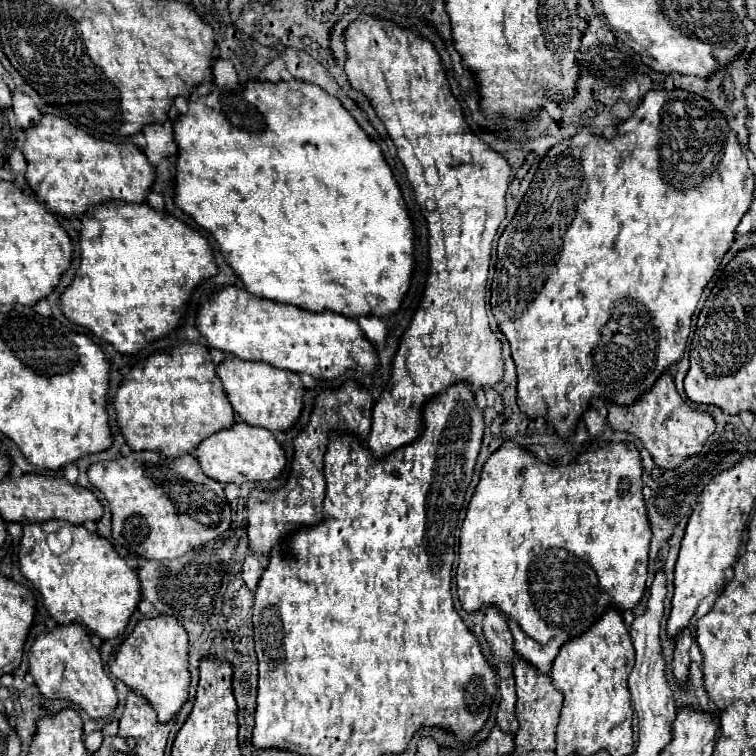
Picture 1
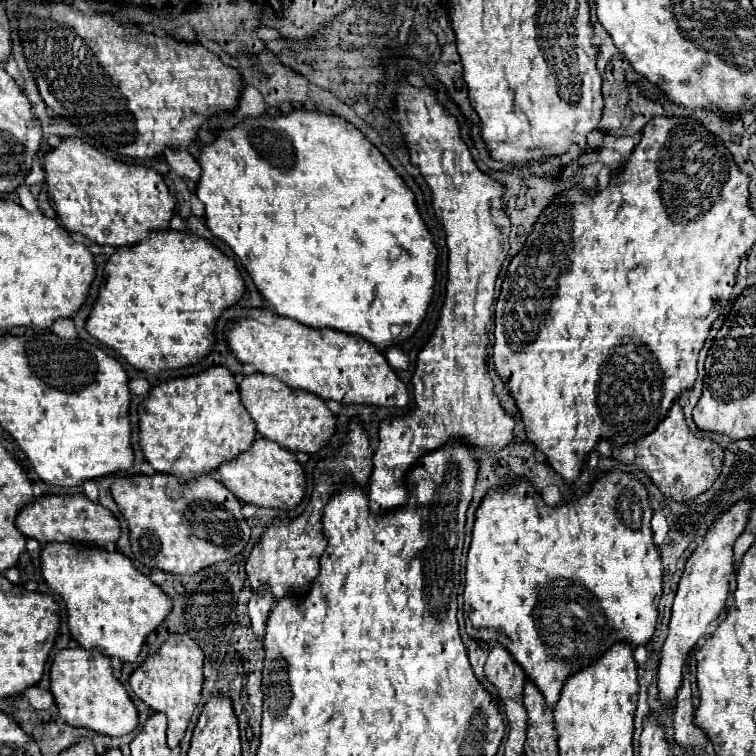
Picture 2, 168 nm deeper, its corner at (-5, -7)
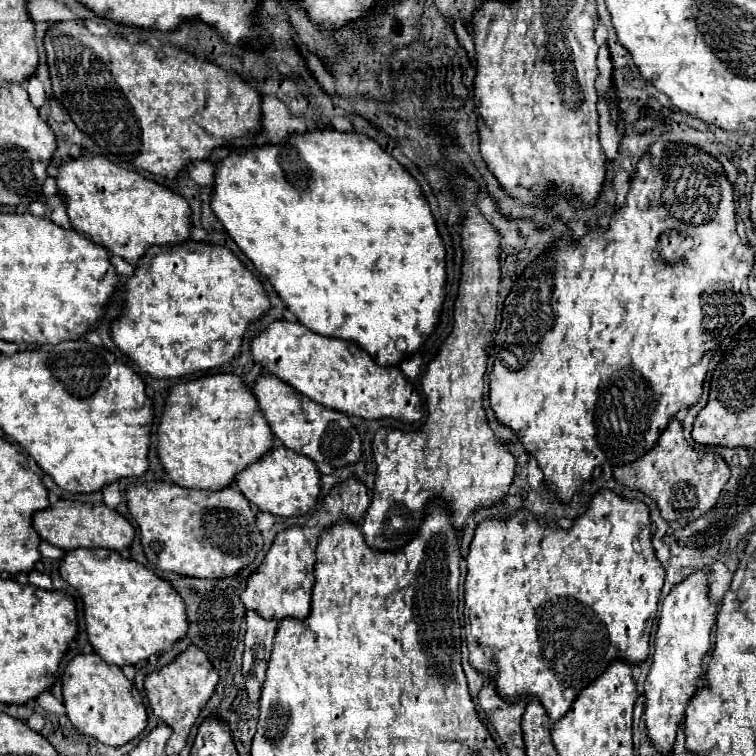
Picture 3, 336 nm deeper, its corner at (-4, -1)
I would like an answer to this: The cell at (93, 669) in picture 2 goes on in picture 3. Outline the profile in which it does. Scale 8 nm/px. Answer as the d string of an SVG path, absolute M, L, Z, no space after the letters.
M80 653L66 665L62 673L62 697L70 723L104 745L120 747L140 735L148 723L140 691L122 675L120 667L108 665L96 653Z

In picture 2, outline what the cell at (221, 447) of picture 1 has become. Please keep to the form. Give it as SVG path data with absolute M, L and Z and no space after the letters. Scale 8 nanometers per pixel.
M257 439L249 451L241 453L235 461L223 463L217 473L221 475L221 481L241 503L251 503L257 507L273 507L273 509L293 509L301 503L305 497L307 481L305 471L299 465L295 453L289 453L287 449L279 447L273 441Z

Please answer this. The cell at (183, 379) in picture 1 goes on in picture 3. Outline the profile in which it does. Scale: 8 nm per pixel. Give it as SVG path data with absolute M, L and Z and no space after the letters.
M232 373L204 375L174 385L164 401L156 437L158 437L158 447L156 447L158 459L176 485L212 489L212 491L230 485L242 469L246 469L250 463L254 463L274 447L274 435L252 391L244 387L238 375Z

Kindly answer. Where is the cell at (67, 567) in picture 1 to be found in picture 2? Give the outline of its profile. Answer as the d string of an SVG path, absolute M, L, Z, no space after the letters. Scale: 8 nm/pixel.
M47 543L41 553L41 571L47 585L67 603L73 639L83 649L101 651L105 657L117 657L121 661L133 663L139 657L147 637L165 623L167 615L173 609L173 601L169 599L169 595L161 591L161 587L155 585L147 575L139 573L133 563L119 551L107 551L79 543Z

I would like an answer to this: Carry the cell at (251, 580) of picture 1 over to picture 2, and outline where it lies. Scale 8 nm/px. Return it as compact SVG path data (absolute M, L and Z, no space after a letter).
M251 595L249 599L249 617L251 617L251 629L255 639L263 641L265 625L271 609L275 607L275 601L269 599L269 595Z

